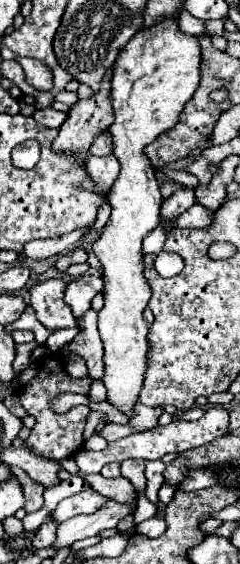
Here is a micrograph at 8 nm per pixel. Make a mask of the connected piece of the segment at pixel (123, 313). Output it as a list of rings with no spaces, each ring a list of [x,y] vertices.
[[[161,17],[155,25],[137,31],[113,65],[111,105],[115,121],[109,127],[109,133],[113,137],[113,153],[119,159],[121,173],[107,197],[113,207],[111,219],[93,243],[93,253],[103,265],[105,281],[105,305],[99,311],[99,333],[103,343],[103,383],[107,387],[107,403],[127,417],[135,415],[149,353],[149,323],[143,319],[143,309],[147,307],[151,289],[141,273],[141,243],[145,235],[159,225],[159,209],[163,203],[151,161],[145,157],[143,149],[161,133],[175,127],[185,103],[199,87],[199,63],[199,39],[195,35],[185,35],[179,29],[177,17]]]

